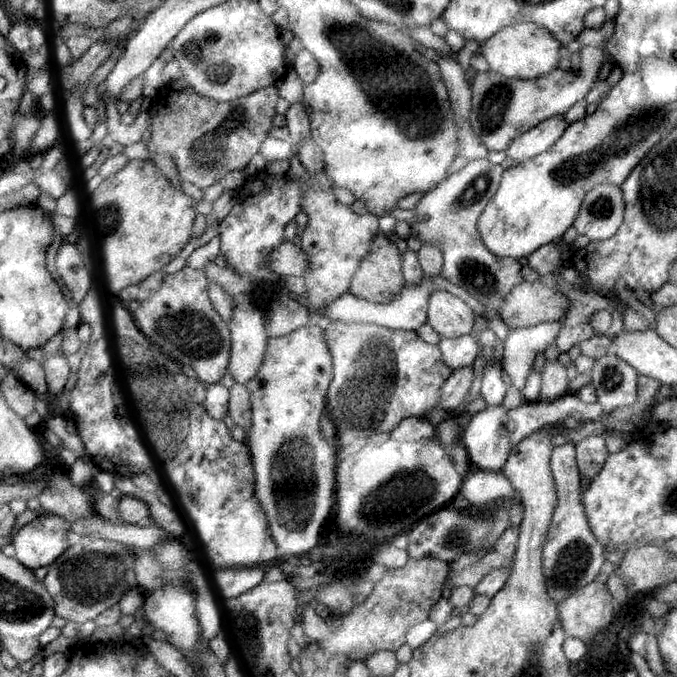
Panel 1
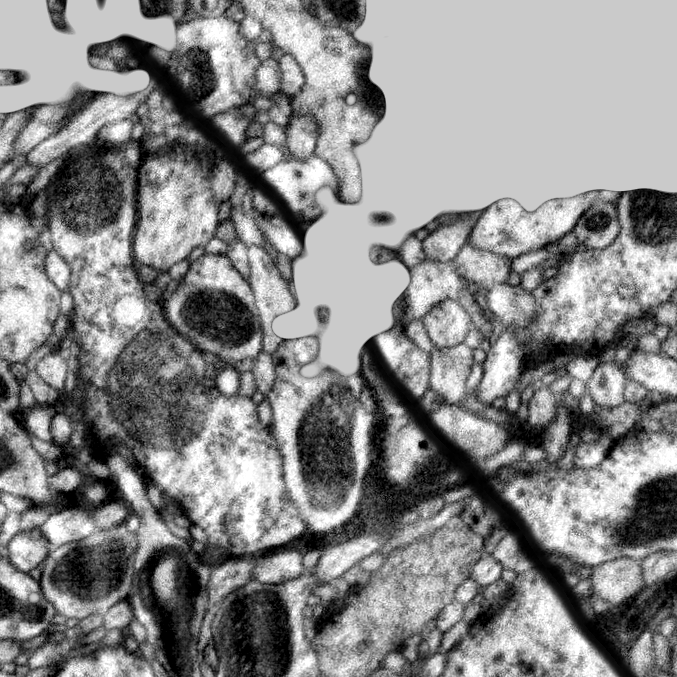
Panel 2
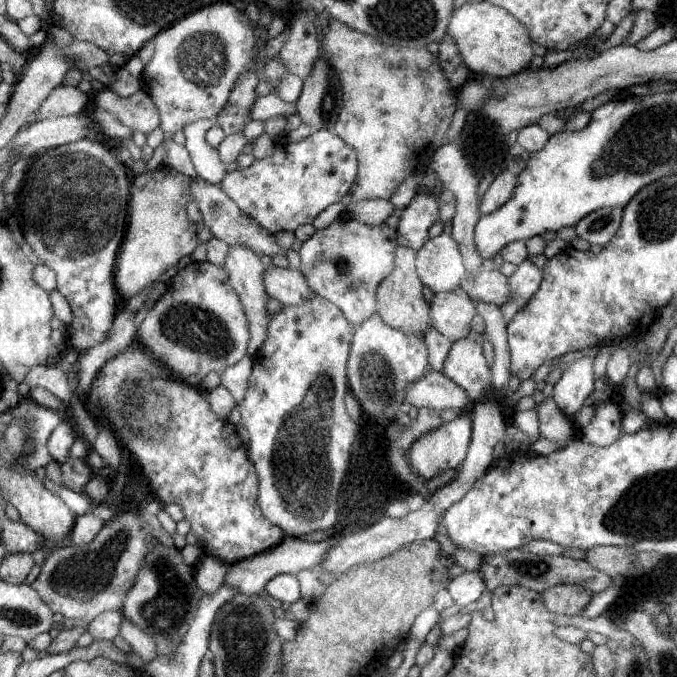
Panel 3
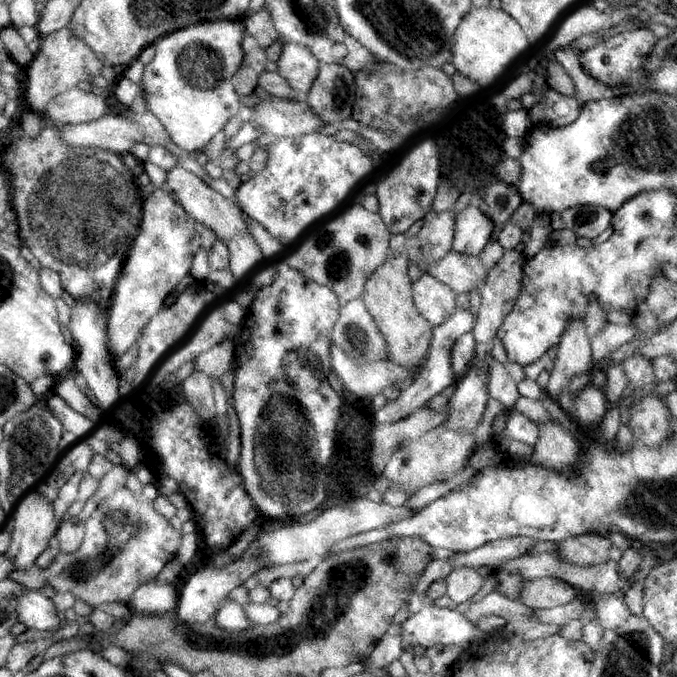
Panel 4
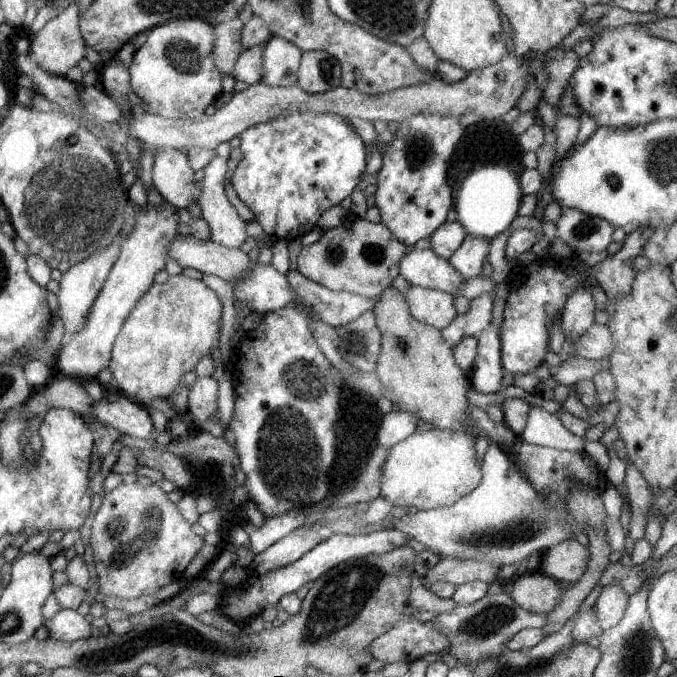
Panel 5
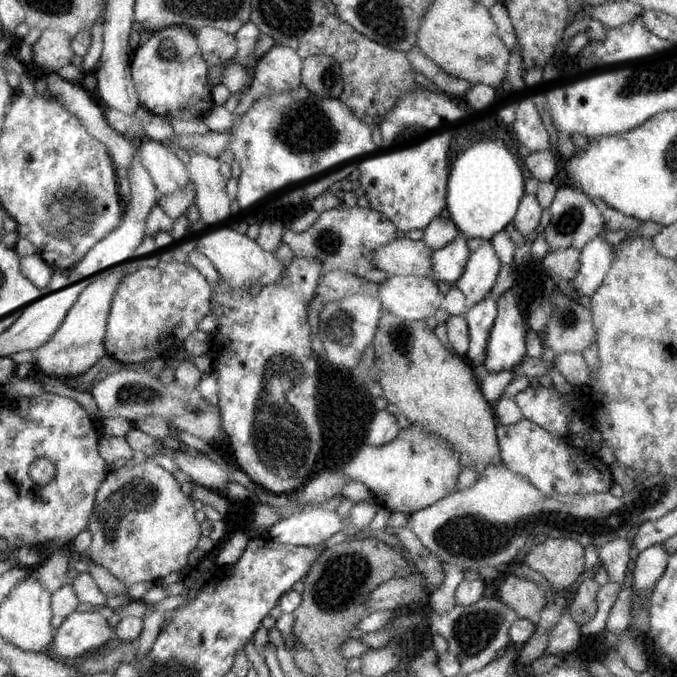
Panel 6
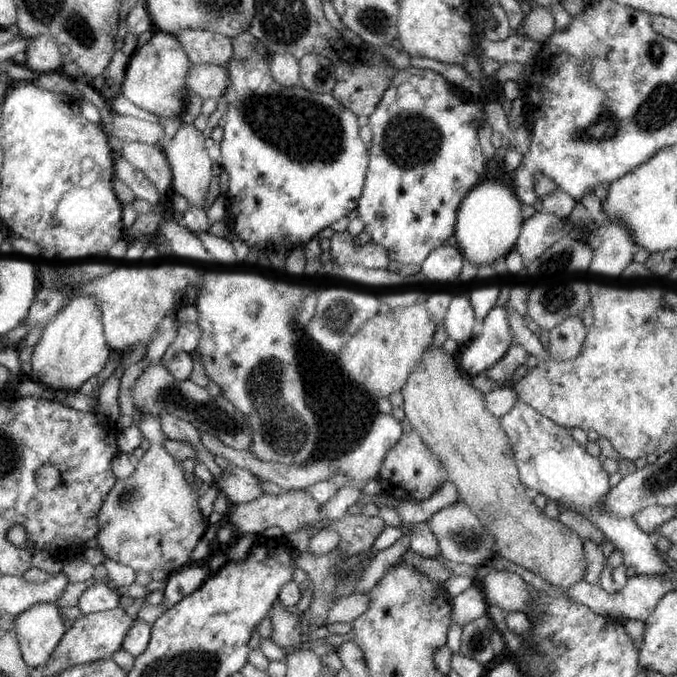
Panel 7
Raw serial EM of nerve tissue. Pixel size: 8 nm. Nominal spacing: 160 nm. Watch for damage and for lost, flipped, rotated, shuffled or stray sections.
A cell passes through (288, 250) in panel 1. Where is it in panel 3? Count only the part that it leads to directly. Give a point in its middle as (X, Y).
(220, 213)

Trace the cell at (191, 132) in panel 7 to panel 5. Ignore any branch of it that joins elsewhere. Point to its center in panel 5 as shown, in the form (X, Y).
(227, 229)

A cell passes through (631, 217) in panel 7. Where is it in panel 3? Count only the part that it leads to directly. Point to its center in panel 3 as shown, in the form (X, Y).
(632, 141)

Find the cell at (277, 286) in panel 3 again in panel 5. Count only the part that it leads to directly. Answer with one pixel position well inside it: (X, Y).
(233, 266)

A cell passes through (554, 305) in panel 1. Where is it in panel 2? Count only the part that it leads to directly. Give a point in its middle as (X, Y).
(515, 307)

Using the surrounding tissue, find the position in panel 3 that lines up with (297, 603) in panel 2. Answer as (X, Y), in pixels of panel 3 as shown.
(287, 612)

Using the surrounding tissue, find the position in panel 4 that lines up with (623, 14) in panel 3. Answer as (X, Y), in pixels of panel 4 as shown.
(611, 1)

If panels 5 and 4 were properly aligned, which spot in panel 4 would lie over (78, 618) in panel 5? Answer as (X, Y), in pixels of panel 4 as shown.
(71, 610)

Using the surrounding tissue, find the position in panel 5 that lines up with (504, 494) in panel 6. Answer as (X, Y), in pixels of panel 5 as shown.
(506, 500)

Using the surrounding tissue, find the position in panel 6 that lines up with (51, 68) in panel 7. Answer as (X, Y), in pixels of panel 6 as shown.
(54, 66)

